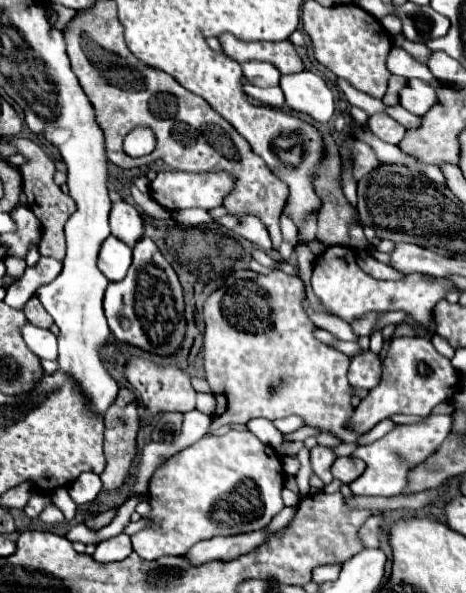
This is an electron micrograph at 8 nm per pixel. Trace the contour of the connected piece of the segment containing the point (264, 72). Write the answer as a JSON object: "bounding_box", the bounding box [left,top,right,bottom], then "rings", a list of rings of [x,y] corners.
{"bounding_box":[242,62,280,88],"rings":[[[244,62],[242,72],[244,72],[246,80],[258,88],[278,86],[278,80],[280,80],[278,68],[274,68],[272,64],[266,64],[266,62]]]}

